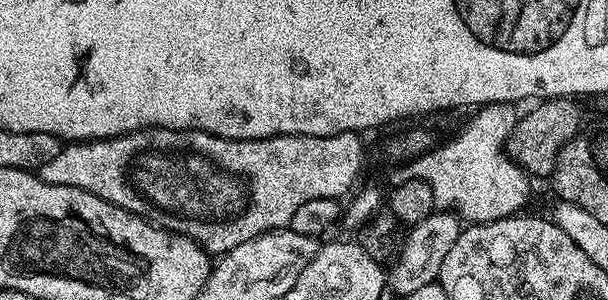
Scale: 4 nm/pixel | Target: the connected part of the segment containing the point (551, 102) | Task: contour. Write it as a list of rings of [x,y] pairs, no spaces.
[[[553,97],[532,104],[527,114],[520,116],[507,140],[507,156],[513,158],[532,178],[550,178],[560,151],[584,128],[583,109],[575,97]]]

